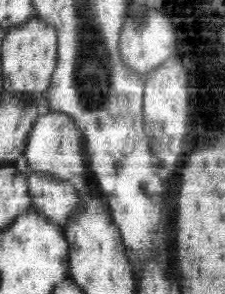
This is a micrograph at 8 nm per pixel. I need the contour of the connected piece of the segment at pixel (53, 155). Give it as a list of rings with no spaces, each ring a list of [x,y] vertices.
[[[46,110],[35,119],[32,130],[29,131],[26,143],[25,157],[27,169],[43,177],[59,179],[60,182],[70,181],[70,177],[84,173],[84,132],[79,130],[75,119],[61,111]]]

